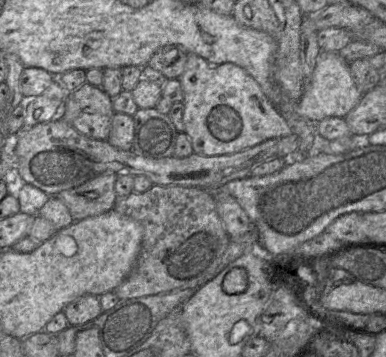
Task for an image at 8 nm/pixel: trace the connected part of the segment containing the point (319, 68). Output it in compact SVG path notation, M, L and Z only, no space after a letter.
M321 51L309 84L295 104L297 114L313 124L328 118L345 118L359 103L363 93L358 89L347 63L338 52Z

